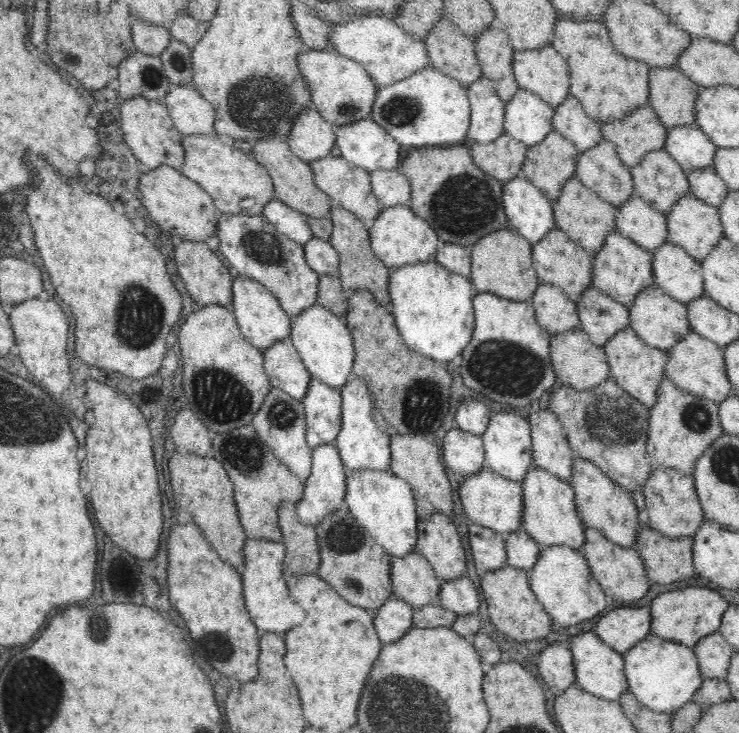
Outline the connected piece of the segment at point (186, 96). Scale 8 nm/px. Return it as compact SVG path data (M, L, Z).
M192 85L171 87L162 102L164 102L170 118L182 136L189 133L204 135L215 134L213 132L212 105Z

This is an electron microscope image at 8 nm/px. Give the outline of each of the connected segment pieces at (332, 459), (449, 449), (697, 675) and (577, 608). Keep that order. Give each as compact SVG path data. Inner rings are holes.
M324 442L312 447L312 468L309 469L309 476L305 478L301 498L296 502L296 514L302 524L316 525L322 517L345 507L345 470L338 448L334 444Z
M459 427L450 430L444 438L446 467L456 474L469 476L485 466L484 445L481 436L476 436Z
M650 634L621 654L628 690L644 707L654 712L676 712L680 706L692 700L704 679L693 649L670 639Z
M564 544L539 545L537 558L526 570L529 590L536 595L537 602L552 617L552 622L569 627L602 614L608 608L609 598L592 578L592 571L578 549Z

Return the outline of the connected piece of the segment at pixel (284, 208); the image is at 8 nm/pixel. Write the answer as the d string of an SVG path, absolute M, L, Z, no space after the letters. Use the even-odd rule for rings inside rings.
M278 198L270 200L261 212L280 234L286 235L298 244L304 245L313 237L308 225L308 216L290 208Z

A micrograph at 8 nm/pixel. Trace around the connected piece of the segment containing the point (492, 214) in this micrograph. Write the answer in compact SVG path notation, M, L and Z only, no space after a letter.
M467 144L458 146L420 147L412 150L401 160L398 167L408 179L410 192L410 208L416 216L424 219L437 234L440 242L449 242L469 249L474 241L480 240L486 233L510 227L508 219L501 210L501 186L497 178L480 170L469 154Z

